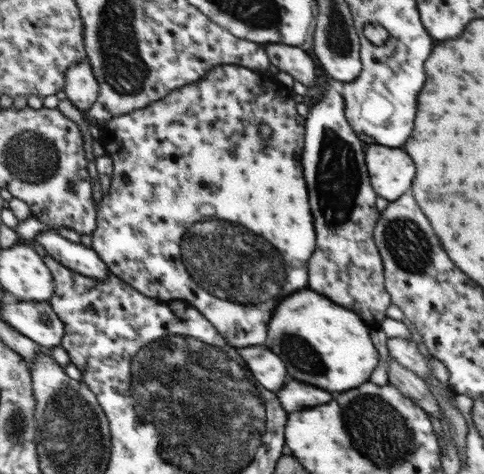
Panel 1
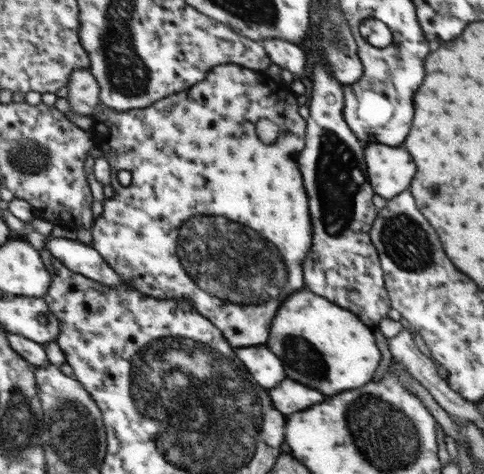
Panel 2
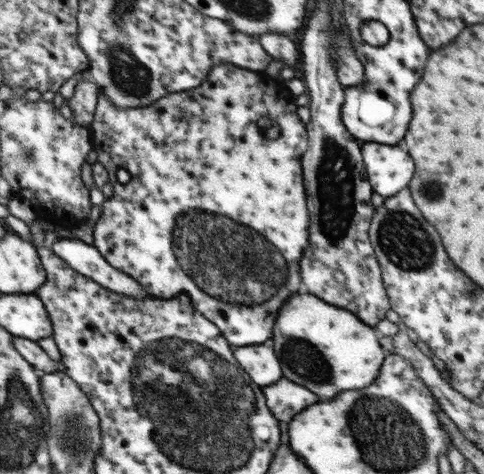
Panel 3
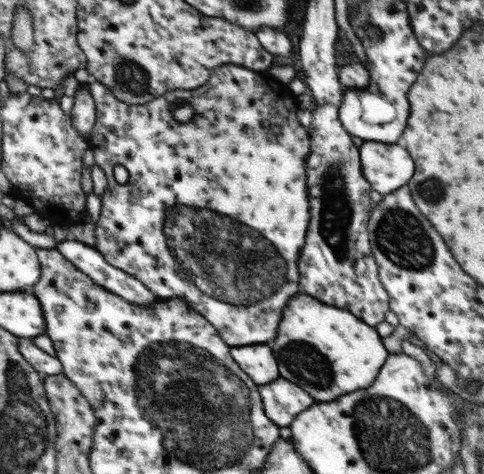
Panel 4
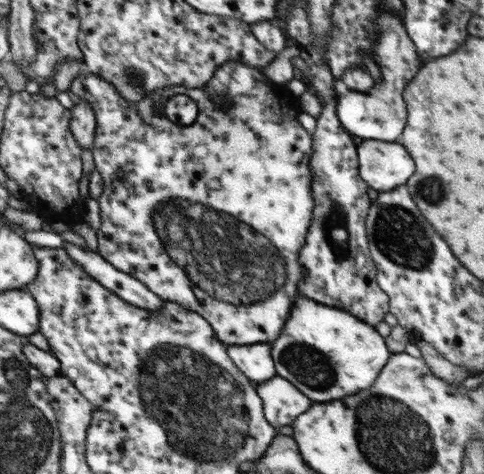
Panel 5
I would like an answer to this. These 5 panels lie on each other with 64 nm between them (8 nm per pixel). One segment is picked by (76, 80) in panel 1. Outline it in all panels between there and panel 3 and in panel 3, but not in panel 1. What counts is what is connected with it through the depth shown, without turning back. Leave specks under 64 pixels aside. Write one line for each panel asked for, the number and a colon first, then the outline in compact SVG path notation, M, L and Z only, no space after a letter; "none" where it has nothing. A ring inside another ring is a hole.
2: M73 70L69 82L67 82L69 94L69 110L77 116L87 116L91 118L93 112L97 112L99 106L99 84L91 76L89 70Z
3: M77 76L77 86L73 96L69 98L69 108L73 112L73 120L77 122L77 126L89 128L89 124L93 122L95 116L95 108L97 108L97 84L91 84L85 80L85 76Z

